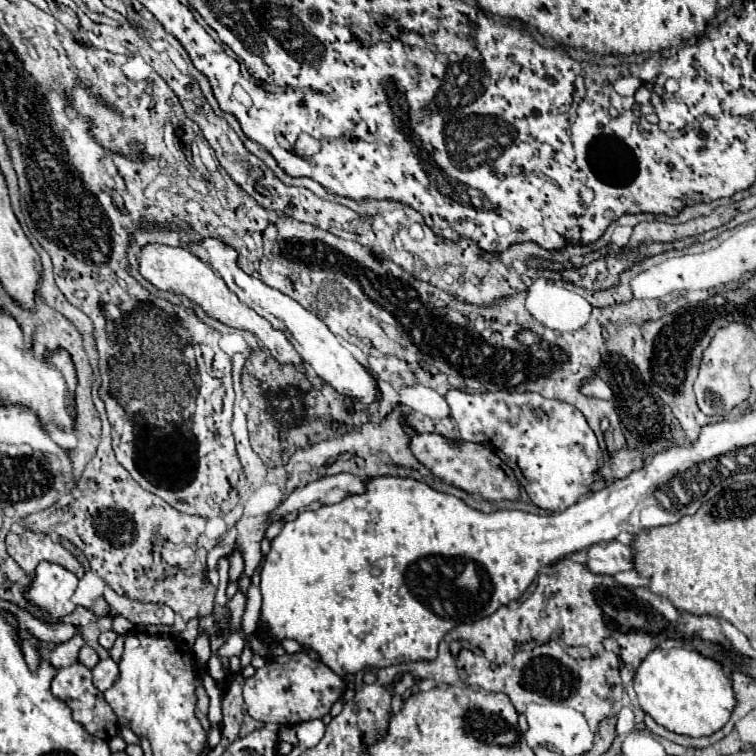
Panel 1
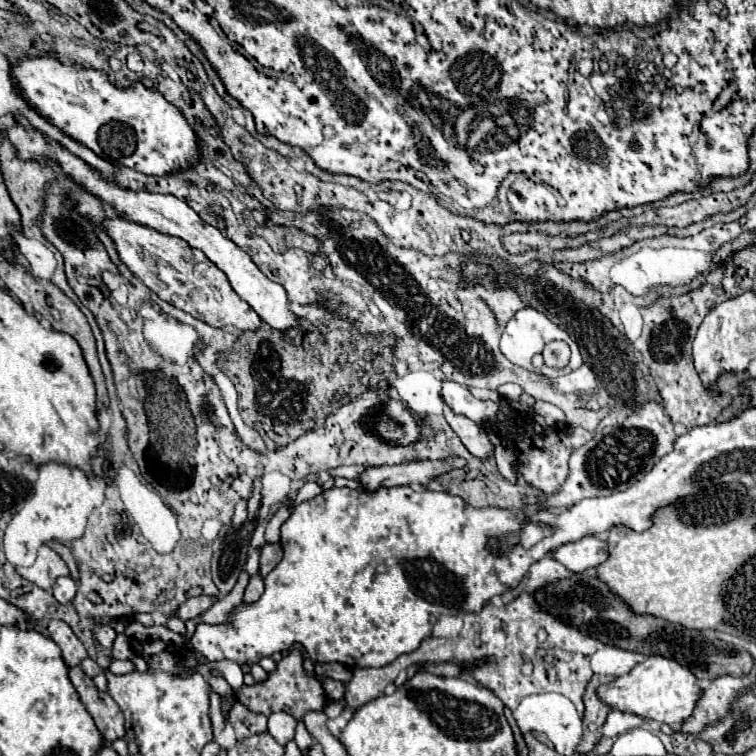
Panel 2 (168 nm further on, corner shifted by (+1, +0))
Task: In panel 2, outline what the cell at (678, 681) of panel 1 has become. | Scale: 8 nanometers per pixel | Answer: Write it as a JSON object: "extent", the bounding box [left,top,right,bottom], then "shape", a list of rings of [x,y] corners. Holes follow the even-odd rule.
{"extent":[596,657,702,727],"shape":[[[646,657],[628,675],[622,675],[612,683],[600,685],[596,689],[598,699],[608,707],[624,713],[634,713],[644,719],[654,719],[672,727],[682,725],[692,715],[700,693],[702,689],[696,685],[696,677],[678,661],[666,657]]]}

